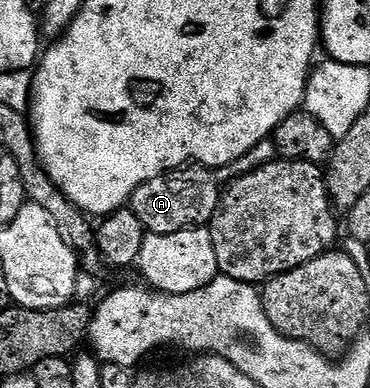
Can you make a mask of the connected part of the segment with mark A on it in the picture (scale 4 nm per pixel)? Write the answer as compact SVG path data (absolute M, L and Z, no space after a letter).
M185 166L177 168L174 172L164 172L158 178L150 178L150 182L142 182L138 190L134 190L130 201L130 208L138 216L138 221L148 234L178 234L178 230L187 228L202 228L211 225L214 214L220 205L221 185L216 185L216 180L211 171L199 166Z

